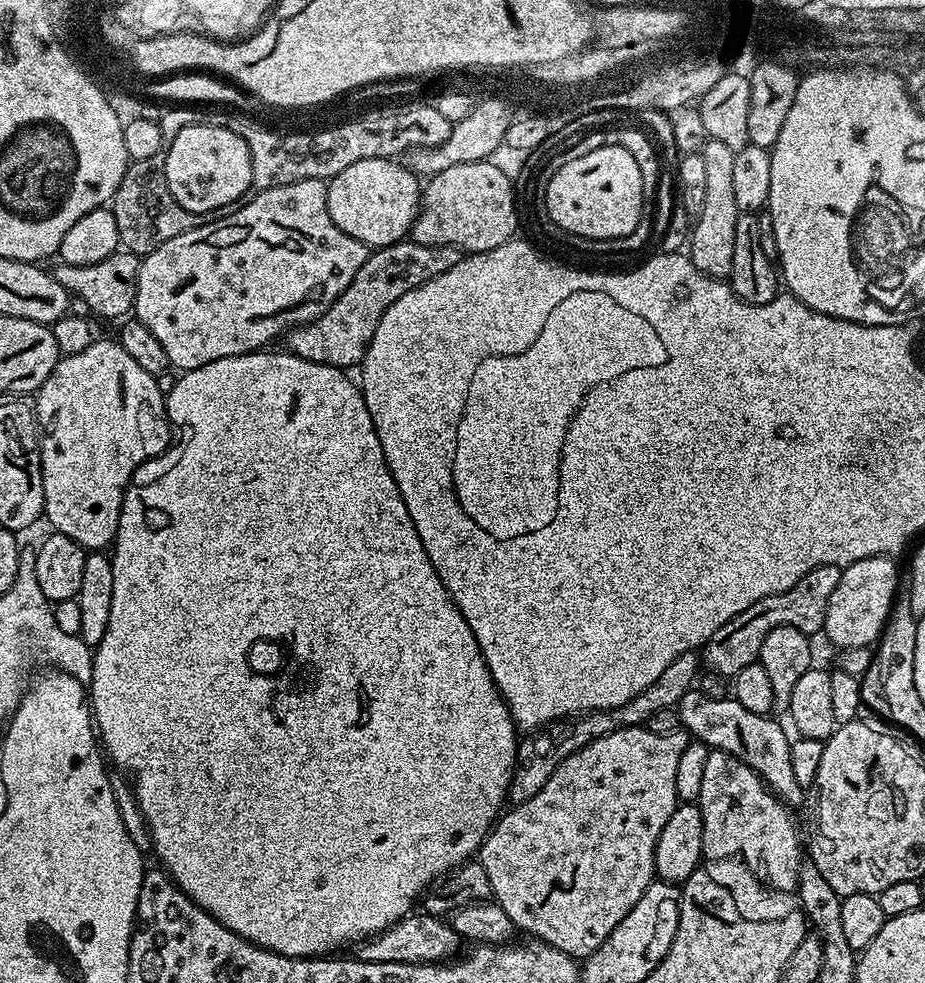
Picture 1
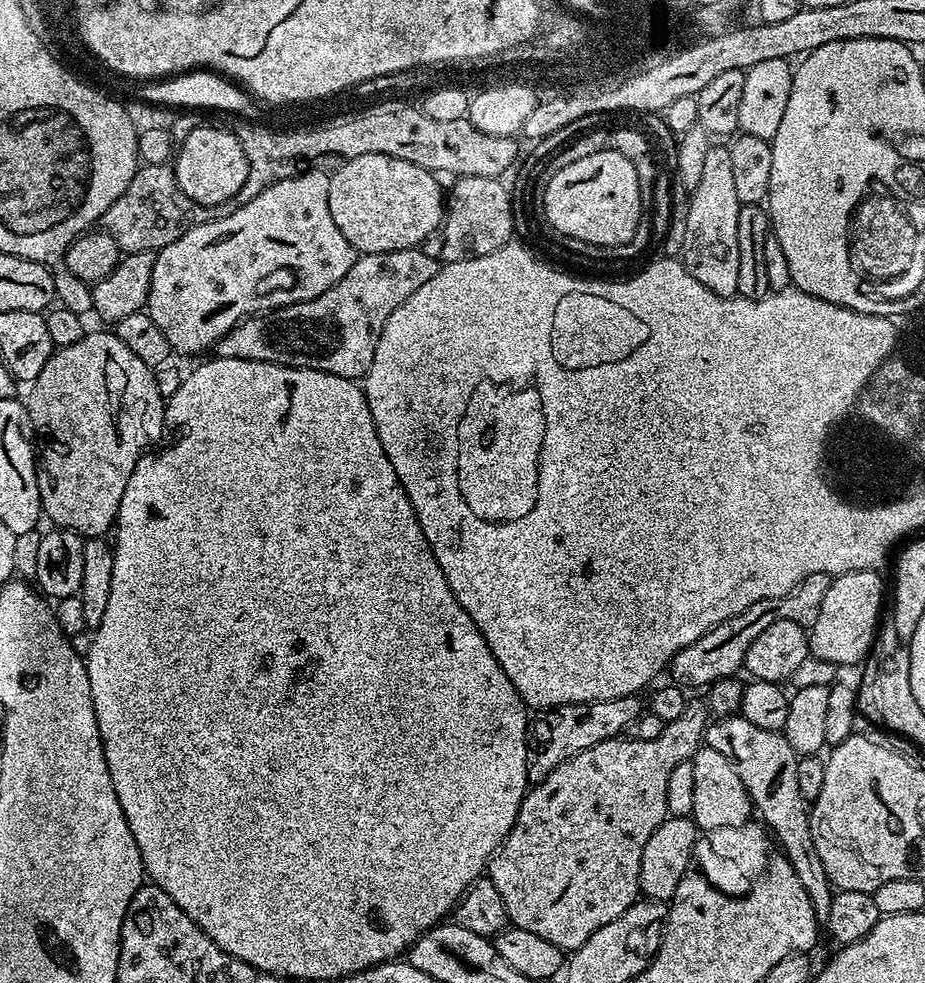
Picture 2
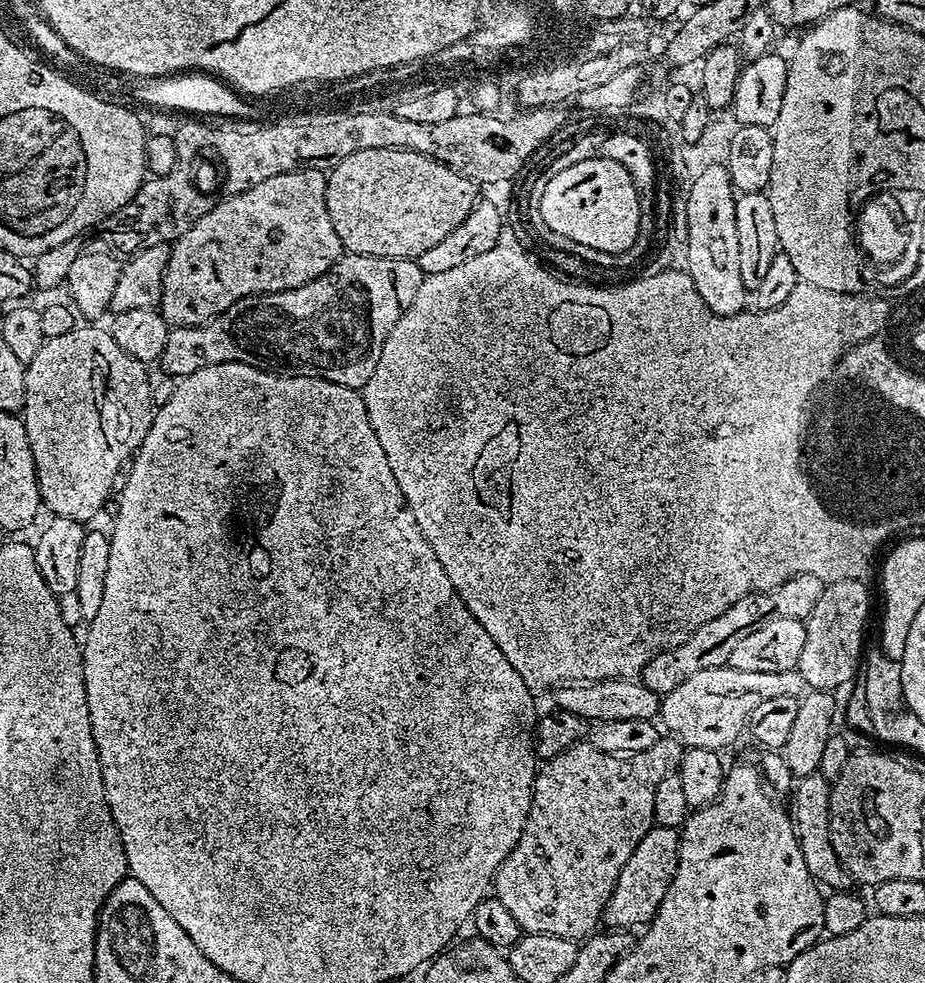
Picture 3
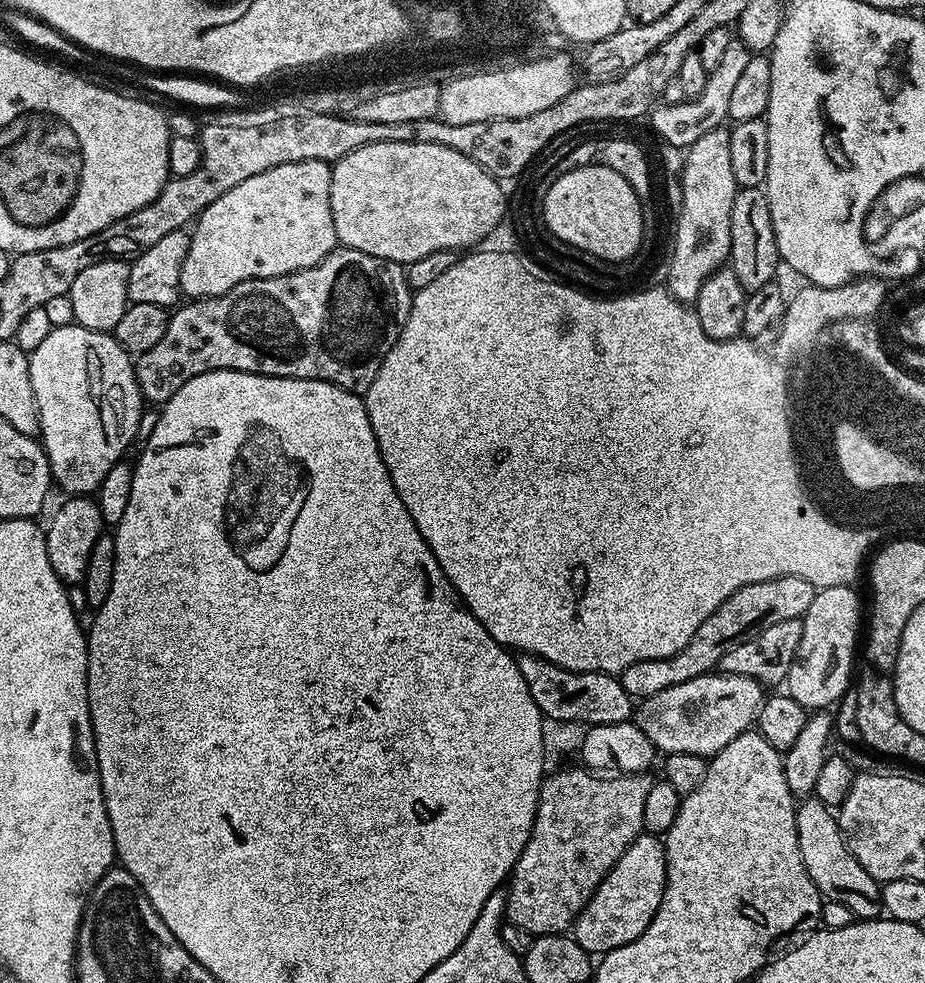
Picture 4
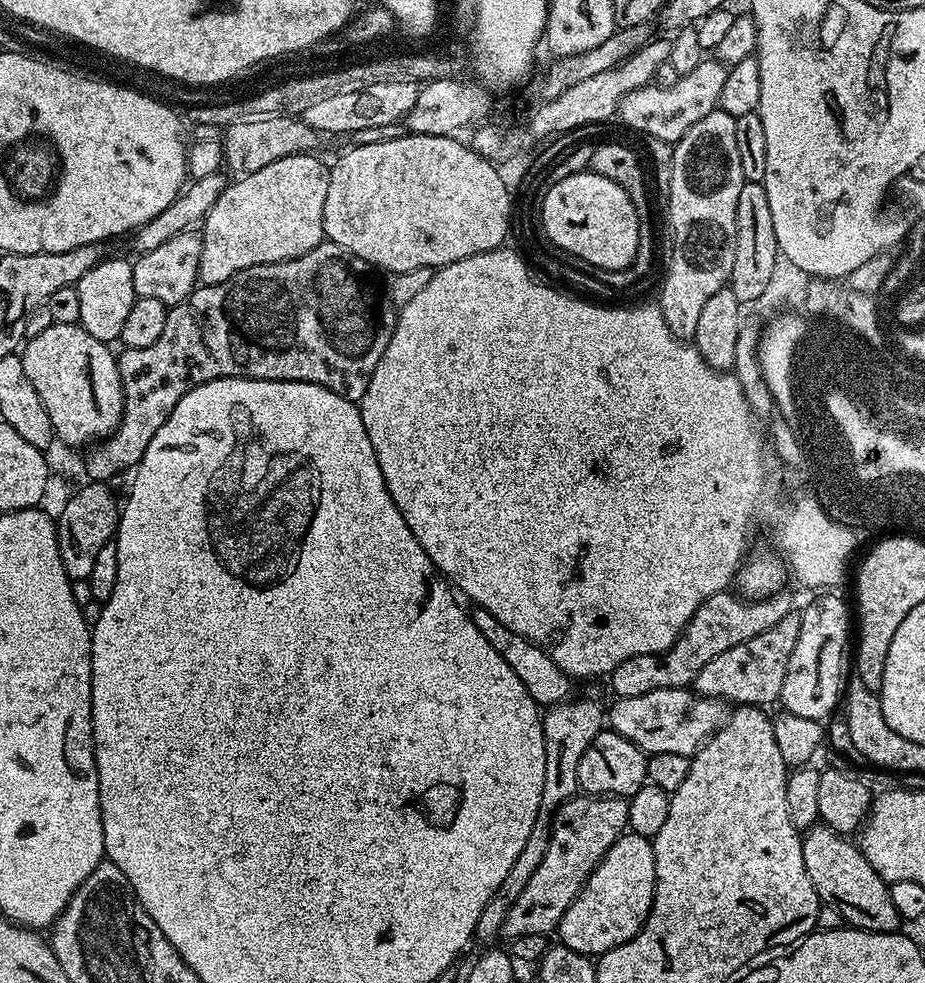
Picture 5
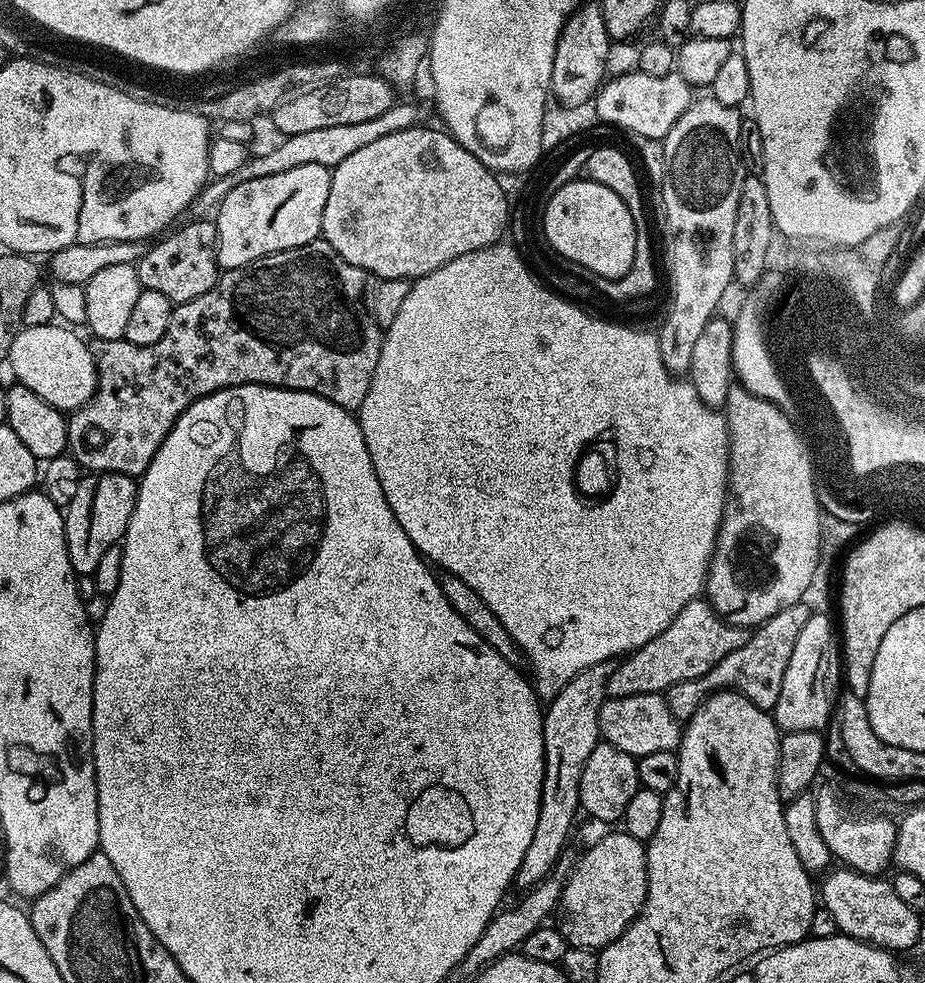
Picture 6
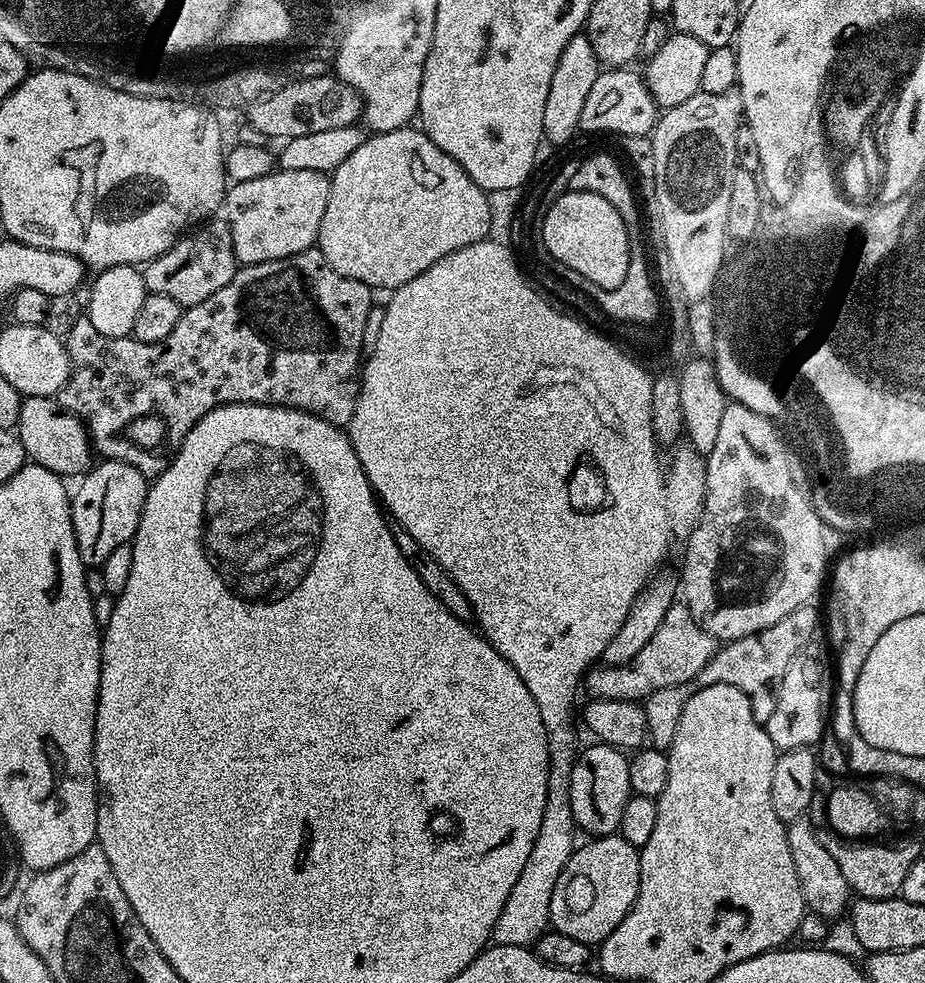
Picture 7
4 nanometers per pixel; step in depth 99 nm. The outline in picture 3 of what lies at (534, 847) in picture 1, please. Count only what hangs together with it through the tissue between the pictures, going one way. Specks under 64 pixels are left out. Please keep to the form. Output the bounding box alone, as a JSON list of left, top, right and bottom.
[494,738,684,942]

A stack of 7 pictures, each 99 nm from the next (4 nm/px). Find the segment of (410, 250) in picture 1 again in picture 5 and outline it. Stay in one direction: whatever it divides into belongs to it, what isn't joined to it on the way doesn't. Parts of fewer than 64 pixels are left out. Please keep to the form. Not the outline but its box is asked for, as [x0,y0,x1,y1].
[116,242,390,434]

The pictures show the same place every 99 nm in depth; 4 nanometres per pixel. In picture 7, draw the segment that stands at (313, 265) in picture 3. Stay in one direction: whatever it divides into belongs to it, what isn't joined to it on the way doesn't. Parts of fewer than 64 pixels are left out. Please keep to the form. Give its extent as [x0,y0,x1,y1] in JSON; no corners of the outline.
[222,168,329,264]

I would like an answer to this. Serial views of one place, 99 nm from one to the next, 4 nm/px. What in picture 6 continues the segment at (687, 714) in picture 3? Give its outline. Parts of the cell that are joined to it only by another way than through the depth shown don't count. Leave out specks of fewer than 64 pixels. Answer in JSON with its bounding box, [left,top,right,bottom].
[598,692,681,756]

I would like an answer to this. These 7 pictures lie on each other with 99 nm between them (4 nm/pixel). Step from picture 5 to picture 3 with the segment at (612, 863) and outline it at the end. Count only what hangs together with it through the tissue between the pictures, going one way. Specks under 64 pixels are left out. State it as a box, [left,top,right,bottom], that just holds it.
[603,826,680,929]

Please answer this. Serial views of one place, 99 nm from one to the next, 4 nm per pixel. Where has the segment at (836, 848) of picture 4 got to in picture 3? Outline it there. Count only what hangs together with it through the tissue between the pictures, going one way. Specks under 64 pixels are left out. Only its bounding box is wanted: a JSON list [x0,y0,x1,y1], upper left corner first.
[790,770,854,890]

